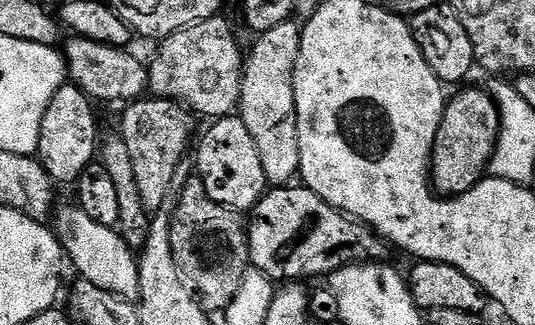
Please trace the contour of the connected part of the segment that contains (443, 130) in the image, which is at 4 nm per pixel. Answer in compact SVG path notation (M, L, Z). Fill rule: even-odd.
M463 87L446 101L440 126L430 151L430 186L439 197L462 196L487 175L500 134L498 104L489 91Z

